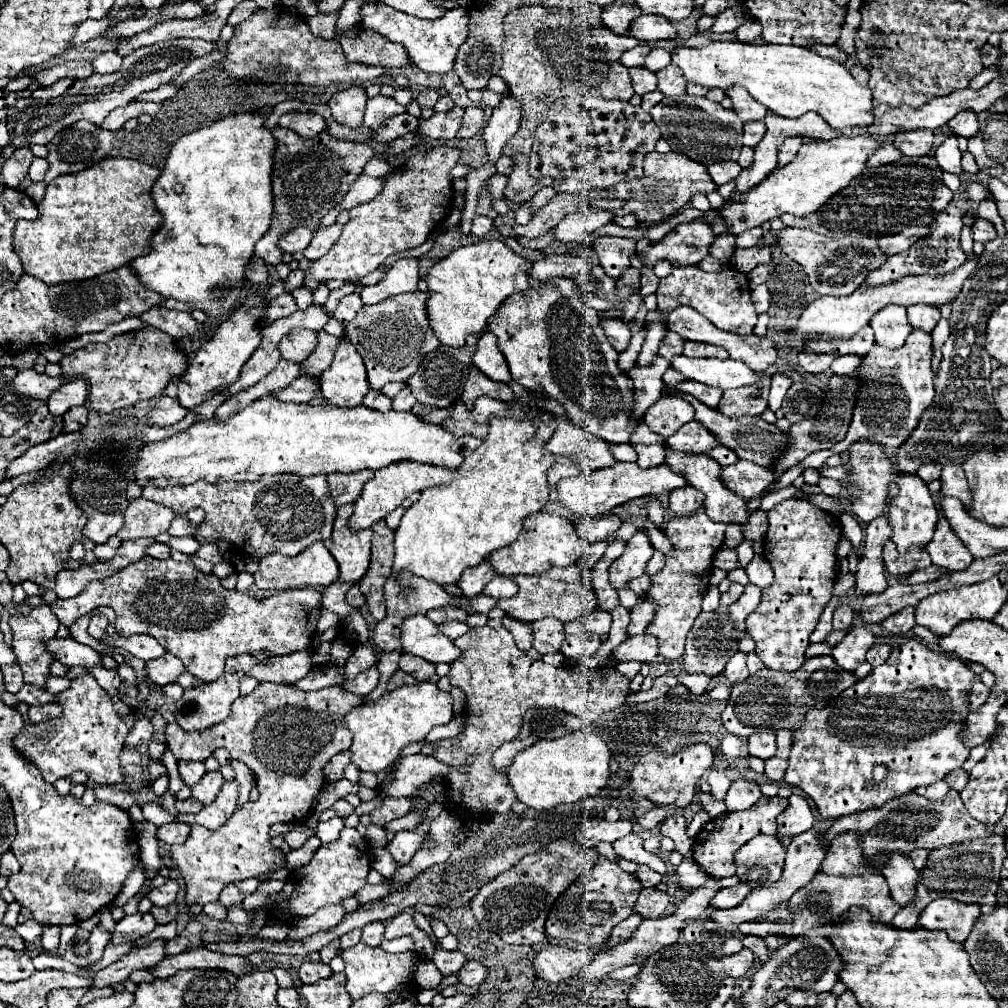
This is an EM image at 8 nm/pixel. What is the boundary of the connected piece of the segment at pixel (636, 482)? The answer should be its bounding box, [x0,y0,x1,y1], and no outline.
[557,462,685,518]

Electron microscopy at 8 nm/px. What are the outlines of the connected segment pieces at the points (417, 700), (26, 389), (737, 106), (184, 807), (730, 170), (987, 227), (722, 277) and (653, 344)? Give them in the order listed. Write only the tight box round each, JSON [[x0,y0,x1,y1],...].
[[345,682,453,772],[11,368,65,400],[725,86,765,122],[177,798,203,812],[707,162,741,186],[971,218,997,244],[657,266,757,334],[637,310,667,366]]

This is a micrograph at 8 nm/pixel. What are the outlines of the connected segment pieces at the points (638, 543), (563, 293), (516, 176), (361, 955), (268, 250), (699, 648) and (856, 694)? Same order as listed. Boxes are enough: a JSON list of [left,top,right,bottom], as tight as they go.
[[609,532,653,588],[489,278,639,444],[499,4,639,204],[341,942,415,1000],[255,126,377,266],[683,586,761,676],[785,640,975,820]]

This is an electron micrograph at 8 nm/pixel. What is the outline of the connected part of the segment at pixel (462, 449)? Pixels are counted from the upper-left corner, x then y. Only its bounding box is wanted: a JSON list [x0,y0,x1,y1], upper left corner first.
[135,396,479,488]

